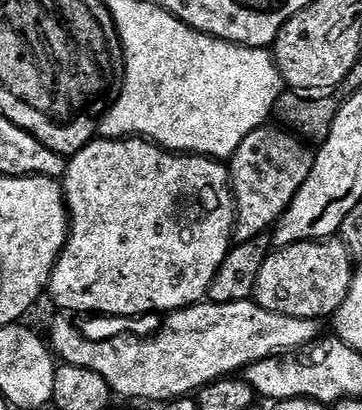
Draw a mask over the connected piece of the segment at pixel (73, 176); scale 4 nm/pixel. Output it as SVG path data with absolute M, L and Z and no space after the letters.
M135 135L123 139L93 139L82 151L71 154L68 169L62 178L64 202L68 205L68 242L56 261L52 278L48 281L47 296L57 305L57 310L76 313L105 313L108 317L140 317L143 313L175 313L177 309L186 309L190 305L199 305L208 296L208 288L222 267L228 250L234 244L236 228L236 200L232 194L232 174L223 160L215 157L185 155L169 151L147 139Z

